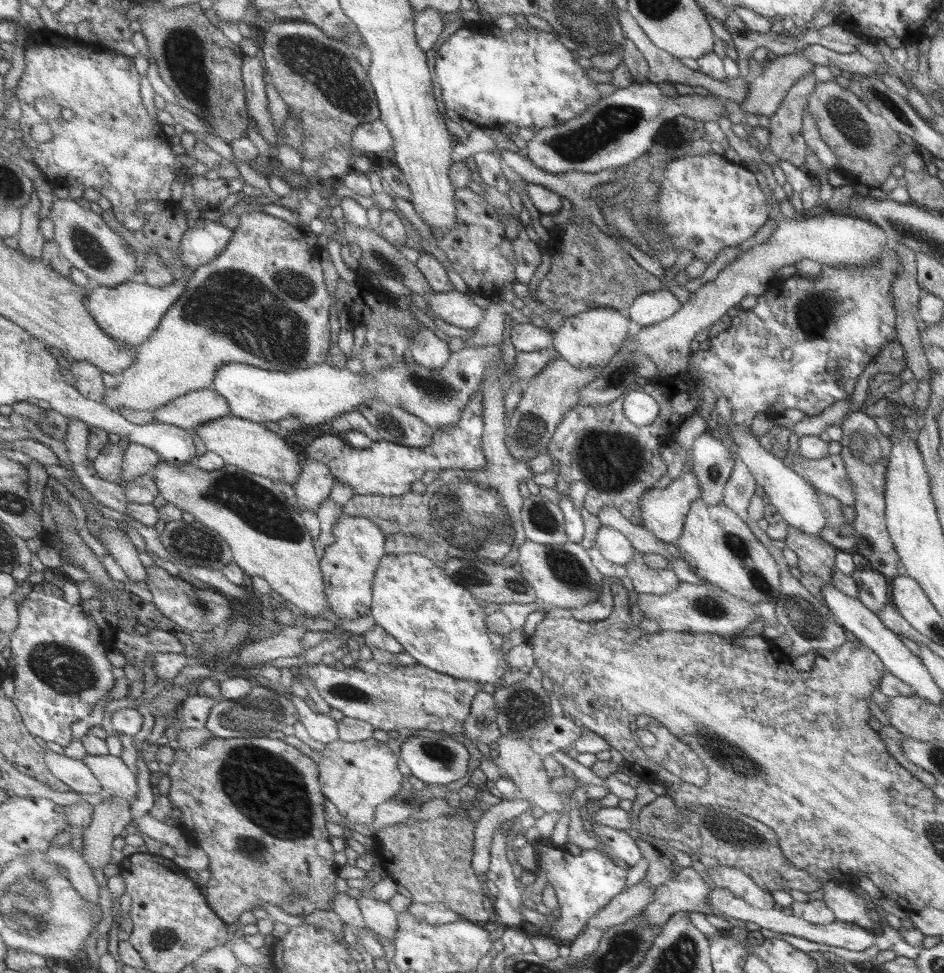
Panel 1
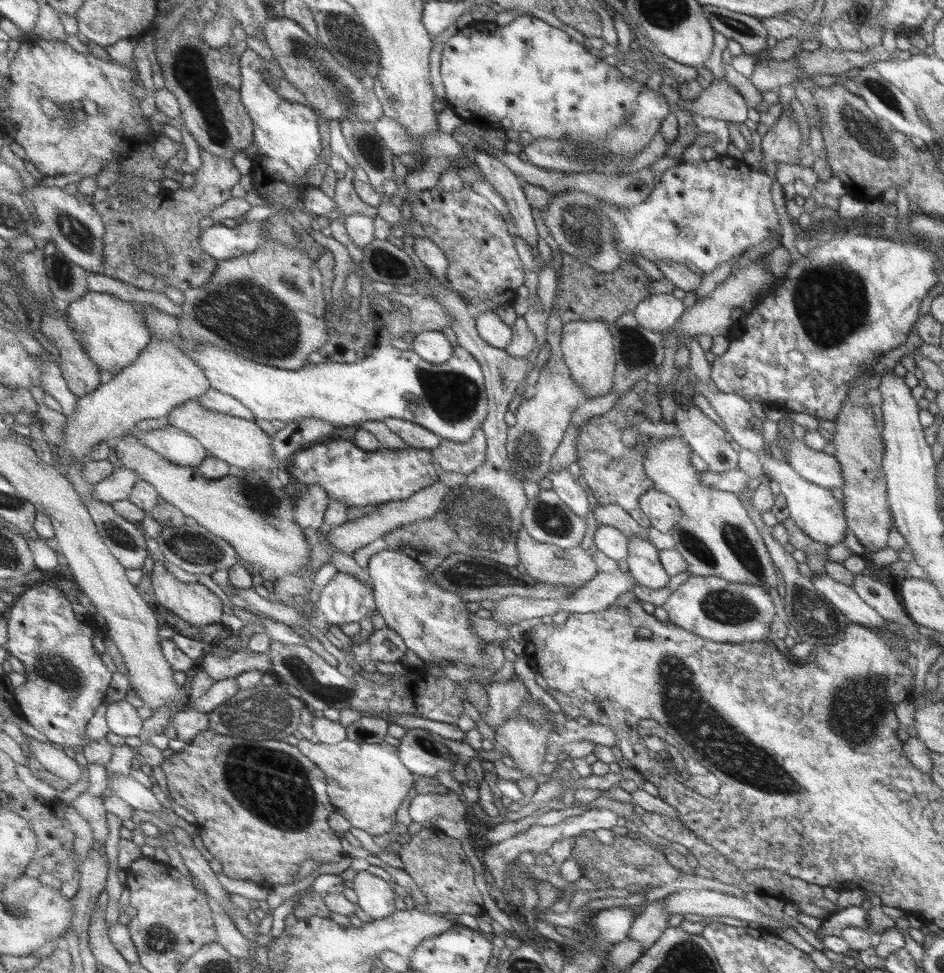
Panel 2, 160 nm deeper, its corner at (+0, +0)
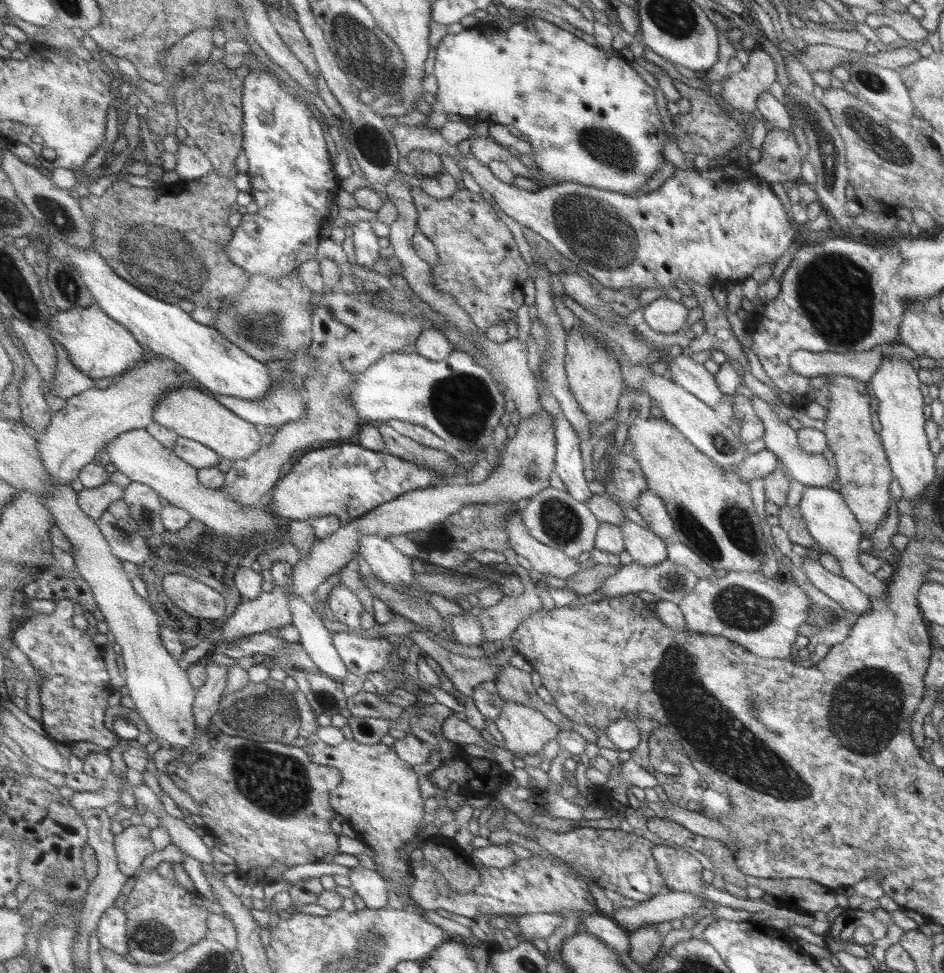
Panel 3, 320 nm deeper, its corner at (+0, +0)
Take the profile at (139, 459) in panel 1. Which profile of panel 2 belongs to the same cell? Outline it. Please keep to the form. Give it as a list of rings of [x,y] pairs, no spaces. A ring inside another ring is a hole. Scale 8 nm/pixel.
[[[121,466],[109,478],[94,485],[93,497],[97,501],[113,505],[115,502],[127,500],[132,494],[139,475],[130,468]]]

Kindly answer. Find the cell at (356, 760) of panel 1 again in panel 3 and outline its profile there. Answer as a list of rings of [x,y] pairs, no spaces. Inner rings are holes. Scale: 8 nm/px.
[[[309,736],[304,747],[316,764],[335,768],[343,780],[330,796],[338,816],[353,829],[361,842],[374,853],[376,866],[399,884],[398,890],[410,898],[410,902],[421,913],[420,904],[411,898],[412,884],[416,878],[411,861],[399,856],[399,850],[418,838],[419,828],[425,816],[425,799],[421,796],[417,768],[404,762],[392,746],[385,744],[360,744],[354,739],[331,746],[318,738]]]

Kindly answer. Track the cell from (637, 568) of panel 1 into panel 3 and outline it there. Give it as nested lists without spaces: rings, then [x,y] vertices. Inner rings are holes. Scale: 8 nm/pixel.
[[[625,518],[618,526],[623,539],[623,550],[639,566],[655,566],[666,559],[666,543],[651,531]]]

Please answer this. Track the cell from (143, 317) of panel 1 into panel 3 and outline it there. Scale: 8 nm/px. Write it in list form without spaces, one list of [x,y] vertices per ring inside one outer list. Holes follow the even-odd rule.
[[[97,303],[89,308],[77,307],[69,310],[53,310],[49,325],[50,335],[67,351],[71,363],[93,380],[119,376],[125,370],[133,368],[135,363],[140,364],[143,361],[145,348],[141,345],[141,342],[136,339],[136,336],[133,336],[133,333],[129,329],[125,328],[125,325],[113,320],[113,317],[109,316]]]

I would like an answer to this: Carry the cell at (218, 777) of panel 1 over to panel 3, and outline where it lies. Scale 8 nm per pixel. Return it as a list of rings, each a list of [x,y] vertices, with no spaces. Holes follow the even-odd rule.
[[[220,732],[207,742],[195,763],[185,764],[174,759],[167,768],[173,783],[199,804],[203,827],[213,833],[213,846],[233,858],[237,871],[250,880],[263,884],[281,881],[287,868],[321,862],[327,854],[341,854],[340,834],[331,830],[331,820],[338,814],[331,806],[330,796],[343,777],[339,770],[313,762],[304,748],[268,741],[261,743]]]

